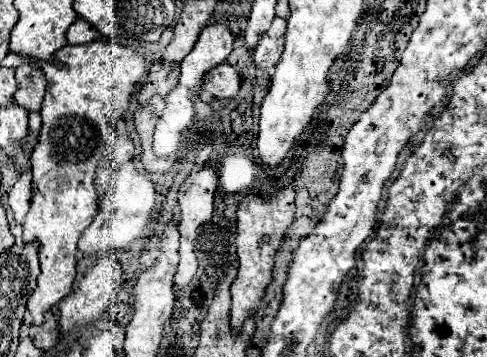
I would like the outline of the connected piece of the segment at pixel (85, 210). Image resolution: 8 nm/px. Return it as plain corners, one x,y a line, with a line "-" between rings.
92,41
84,45
66,45
56,53
56,59
60,59
66,67
54,67
44,63
42,71
48,79
46,97
42,103
42,131
38,137
38,145
32,151
30,163
32,163
32,205
24,221
24,243
38,241
38,259
40,259
40,277
36,279
36,289
28,299
26,305
26,319
30,325
44,323
44,313
50,311
54,305
58,305
70,291
72,281
76,277
76,245
84,229
90,227
92,219
98,211
98,197
94,191
94,171
102,157
102,151
106,147
104,137
106,133
112,133
114,123
118,123
124,113
130,107
130,97
136,91
136,85
142,83
148,75
146,59
142,53
122,46
113,41

